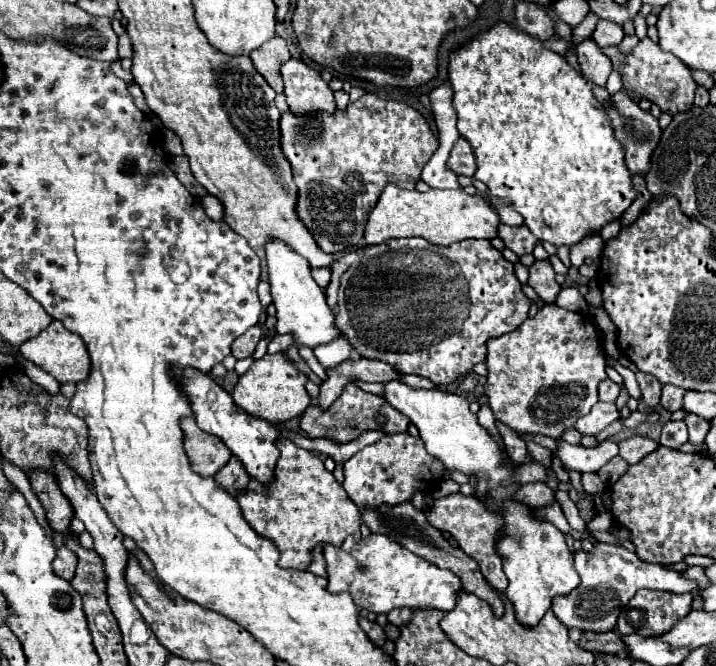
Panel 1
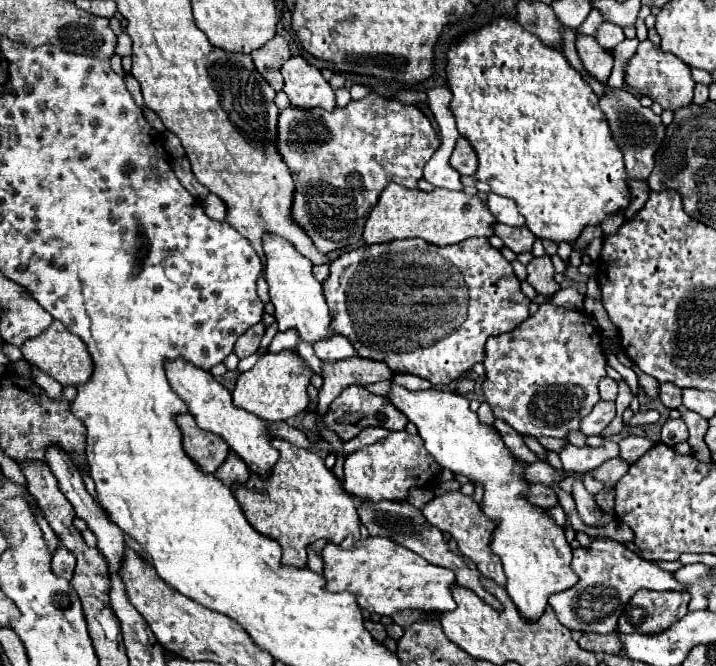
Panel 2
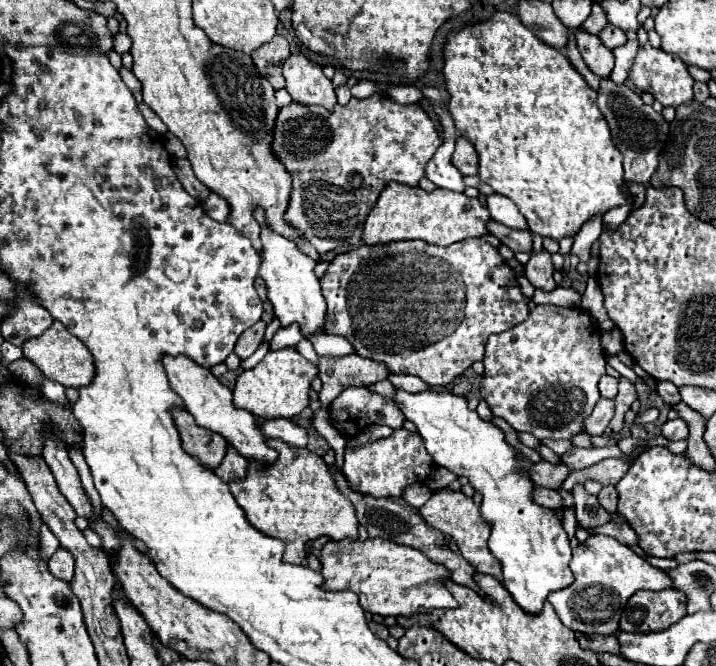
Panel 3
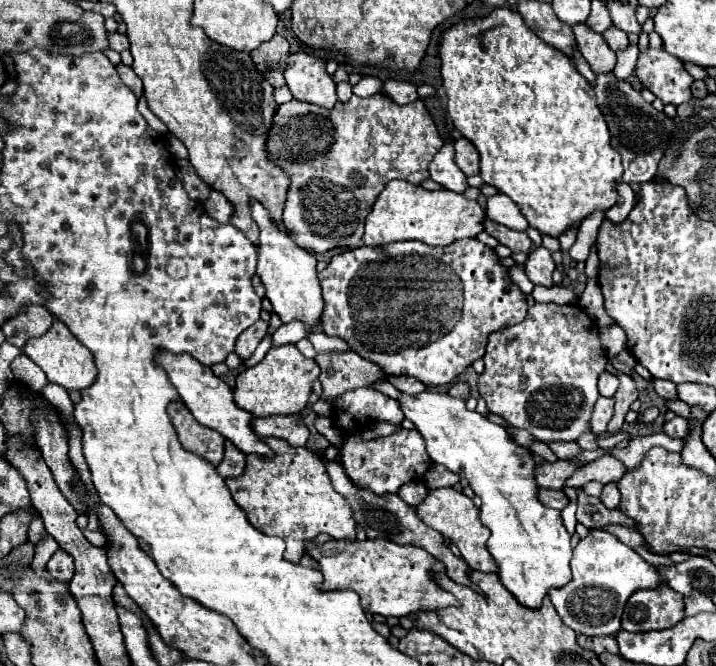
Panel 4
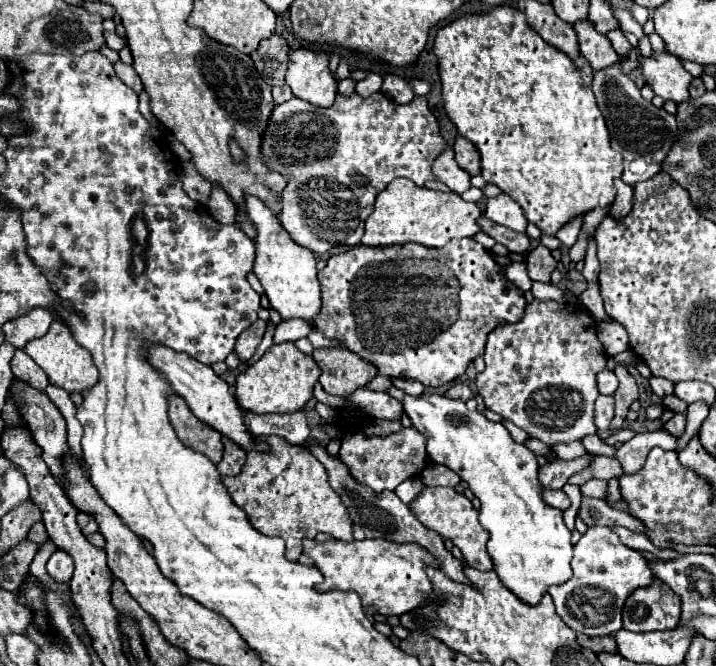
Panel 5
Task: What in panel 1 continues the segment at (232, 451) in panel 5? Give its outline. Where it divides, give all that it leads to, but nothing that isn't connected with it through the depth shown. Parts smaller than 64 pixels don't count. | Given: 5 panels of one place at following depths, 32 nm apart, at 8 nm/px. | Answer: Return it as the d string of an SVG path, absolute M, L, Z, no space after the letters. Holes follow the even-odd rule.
M230 458L230 464L226 464L216 476L214 480L226 490L230 492L230 496L238 496L240 492L246 490L250 476L246 474L246 470L242 468L242 464L236 458Z

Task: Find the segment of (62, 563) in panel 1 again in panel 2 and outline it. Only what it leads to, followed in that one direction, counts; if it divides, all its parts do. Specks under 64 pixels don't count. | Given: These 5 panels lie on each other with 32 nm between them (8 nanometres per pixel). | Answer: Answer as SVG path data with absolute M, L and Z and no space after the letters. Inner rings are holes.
M58 546L52 558L52 572L64 580L72 580L74 576L74 566L76 566L76 558L70 550L66 550L64 546Z

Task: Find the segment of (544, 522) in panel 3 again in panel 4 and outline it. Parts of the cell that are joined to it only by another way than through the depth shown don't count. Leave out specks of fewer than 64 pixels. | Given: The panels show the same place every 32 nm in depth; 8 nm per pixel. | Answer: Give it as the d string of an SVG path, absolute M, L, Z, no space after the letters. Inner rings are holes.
M426 390L416 396L402 392L398 396L398 402L400 402L404 416L416 424L416 430L426 440L426 450L428 450L430 458L436 464L446 466L460 478L466 478L470 488L482 498L480 520L492 532L492 536L488 538L488 550L500 568L500 582L508 588L508 592L522 606L532 608L532 610L540 608L542 600L550 588L562 588L564 584L568 584L572 580L572 572L570 572L572 546L570 546L570 534L566 532L566 528L562 524L560 512L552 510L552 508L544 508L544 504L540 504L536 500L538 484L534 480L536 462L532 460L532 454L528 454L526 448L512 442L508 438L508 432L502 426L492 424L488 418L480 416L478 412L470 412L462 398Z

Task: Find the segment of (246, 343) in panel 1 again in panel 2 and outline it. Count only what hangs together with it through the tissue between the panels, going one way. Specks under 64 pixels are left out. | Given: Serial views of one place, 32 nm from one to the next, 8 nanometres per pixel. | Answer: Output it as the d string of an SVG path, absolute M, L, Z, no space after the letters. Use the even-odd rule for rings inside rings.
M258 322L258 324L254 324L252 328L248 328L248 332L244 332L244 334L236 340L236 344L234 344L234 354L236 354L238 358L246 358L246 356L254 354L254 352L258 350L258 344L260 344L262 336L264 336L264 324Z

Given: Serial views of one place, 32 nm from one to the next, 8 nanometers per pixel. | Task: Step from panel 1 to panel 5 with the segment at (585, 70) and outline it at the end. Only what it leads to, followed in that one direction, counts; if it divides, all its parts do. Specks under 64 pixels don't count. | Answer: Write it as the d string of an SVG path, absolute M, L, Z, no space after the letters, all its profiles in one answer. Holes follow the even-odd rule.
M588 20L576 22L574 24L574 32L578 36L580 54L590 62L590 66L592 66L594 72L604 70L604 68L616 64L618 54L614 52L610 40L604 34L596 32L594 26Z

